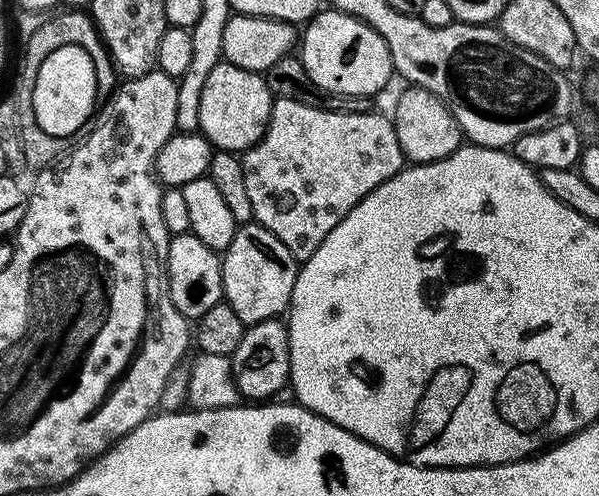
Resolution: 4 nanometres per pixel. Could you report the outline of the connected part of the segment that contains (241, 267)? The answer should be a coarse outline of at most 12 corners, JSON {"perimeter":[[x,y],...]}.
{"perimeter":[[258,222],[221,264],[224,299],[247,326],[289,308],[299,264]]}

